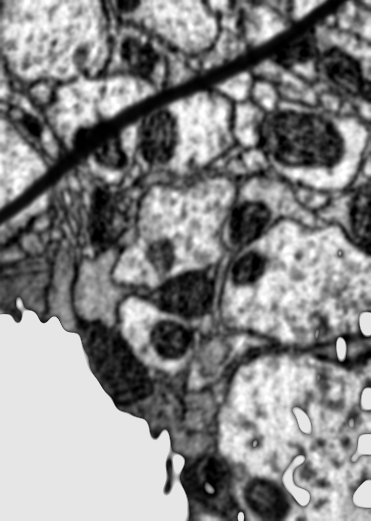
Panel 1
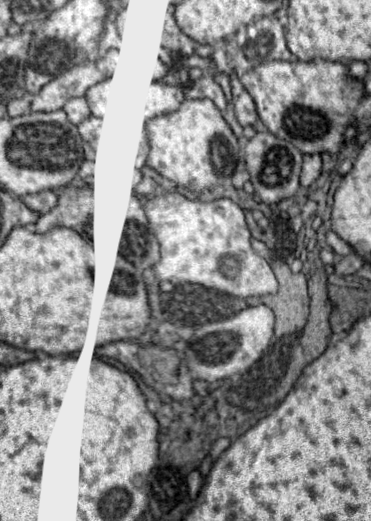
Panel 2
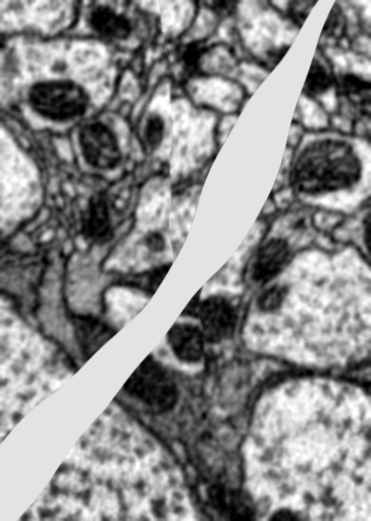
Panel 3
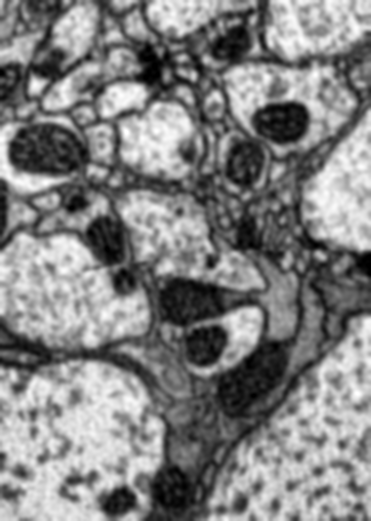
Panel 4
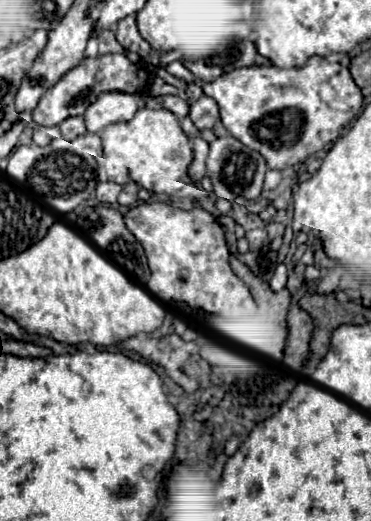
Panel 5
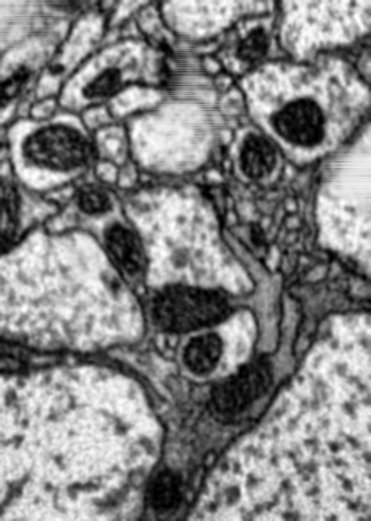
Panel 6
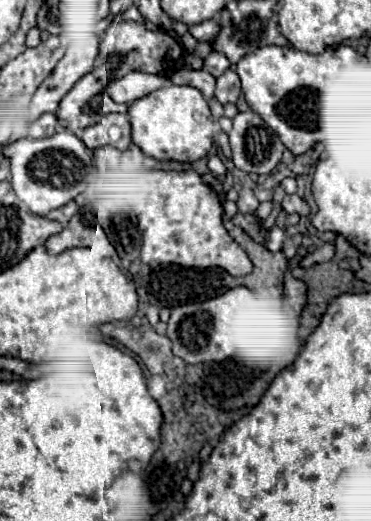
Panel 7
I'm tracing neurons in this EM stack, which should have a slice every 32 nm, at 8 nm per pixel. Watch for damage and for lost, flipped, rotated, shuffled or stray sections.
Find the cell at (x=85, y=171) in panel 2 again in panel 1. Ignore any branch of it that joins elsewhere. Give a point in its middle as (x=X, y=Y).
(x=255, y=161)

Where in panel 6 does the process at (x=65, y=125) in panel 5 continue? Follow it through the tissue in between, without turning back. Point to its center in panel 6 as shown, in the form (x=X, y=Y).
(x=95, y=117)

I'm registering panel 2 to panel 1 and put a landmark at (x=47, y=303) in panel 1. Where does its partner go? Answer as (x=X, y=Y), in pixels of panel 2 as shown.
(x=331, y=313)

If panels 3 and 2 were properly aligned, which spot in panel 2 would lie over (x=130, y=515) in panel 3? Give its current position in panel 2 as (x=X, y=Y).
(x=264, y=516)

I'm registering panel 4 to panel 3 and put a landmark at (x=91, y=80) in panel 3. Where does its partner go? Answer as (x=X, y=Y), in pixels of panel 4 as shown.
(x=249, y=101)

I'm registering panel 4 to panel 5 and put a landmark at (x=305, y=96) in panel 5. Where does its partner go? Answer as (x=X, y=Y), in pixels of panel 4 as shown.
(x=308, y=95)

